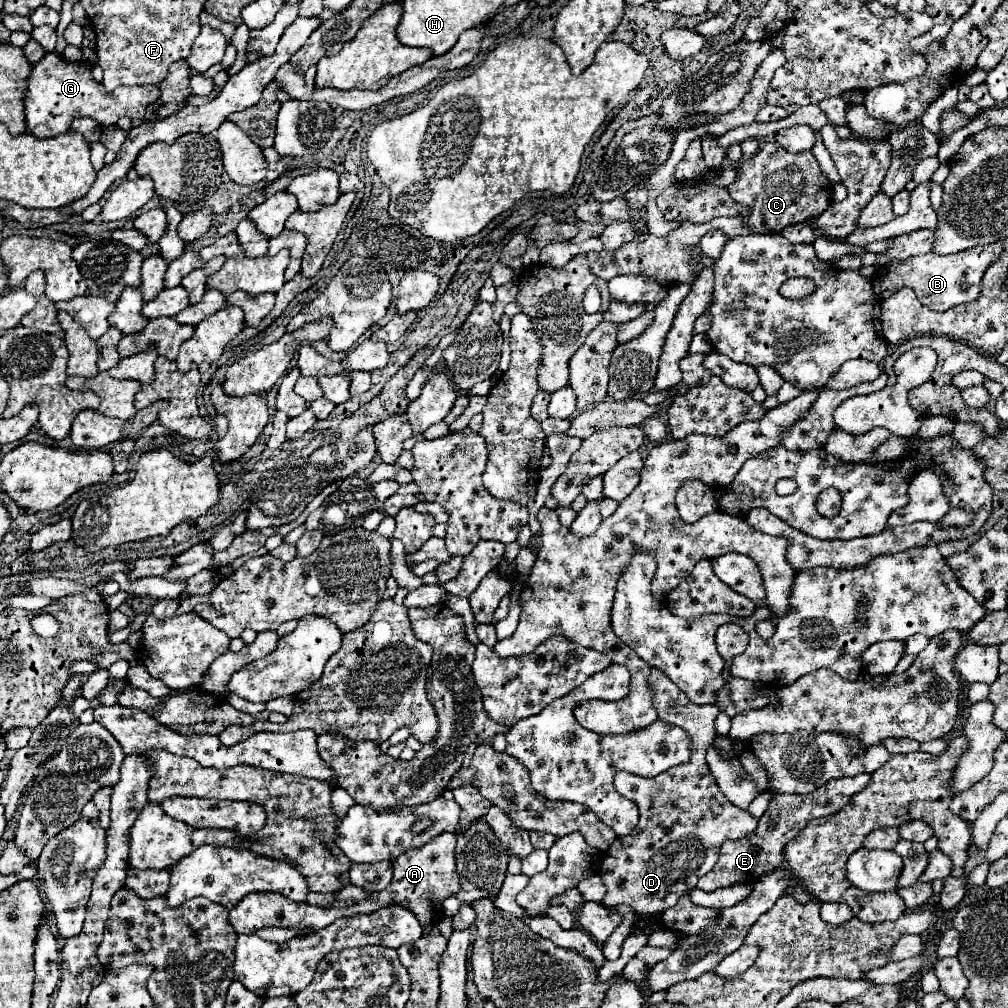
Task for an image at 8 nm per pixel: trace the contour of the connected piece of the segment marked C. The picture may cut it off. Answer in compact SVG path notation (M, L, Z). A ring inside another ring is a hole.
M766 142L758 150L758 154L754 154L752 158L748 158L748 160L744 160L740 164L736 180L728 186L728 194L732 196L732 200L736 200L736 202L740 202L744 206L750 206L748 216L742 216L742 218L746 220L746 226L750 228L752 234L774 234L774 232L780 232L786 226L812 222L816 216L820 216L830 204L830 194L832 194L830 186L832 184L820 172L818 160L814 158L812 152L790 154L790 152L784 152L784 148L780 148L780 144Z

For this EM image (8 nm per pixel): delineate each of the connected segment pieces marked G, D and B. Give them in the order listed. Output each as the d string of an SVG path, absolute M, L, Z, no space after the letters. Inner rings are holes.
M48 52L38 64L32 66L30 78L26 80L26 92L24 92L24 110L26 110L26 130L34 134L36 138L54 138L58 134L64 134L70 130L70 124L76 116L94 118L100 124L116 124L122 116L128 118L144 118L144 110L148 104L152 104L158 98L156 86L120 86L114 92L106 92L104 84L96 82L92 78L92 66L88 62L64 62L56 52Z
M658 668L650 670L648 688L652 690L652 706L658 712L658 720L680 726L692 740L692 754L688 764L678 764L650 780L628 772L616 774L616 790L638 804L640 822L628 836L612 842L600 862L598 874L608 888L602 900L604 906L628 904L638 914L654 916L672 908L684 892L696 888L698 876L714 868L722 842L738 840L756 828L758 820L744 808L760 790L746 774L740 760L724 760L710 746L716 736L714 718L720 712L716 706L692 704Z
M998 240L994 244L976 246L976 248L956 252L950 256L940 256L940 254L930 252L924 256L912 256L908 260L892 260L886 266L880 266L876 270L876 274L872 276L874 292L880 300L884 300L898 288L910 286L922 304L926 304L928 308L932 308L936 312L944 312L956 304L976 300L976 296L980 292L980 280L982 280L986 268L992 262L996 262L1000 258L1000 254L1002 254L1002 242Z

